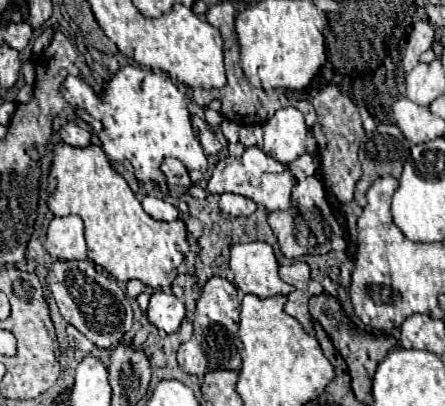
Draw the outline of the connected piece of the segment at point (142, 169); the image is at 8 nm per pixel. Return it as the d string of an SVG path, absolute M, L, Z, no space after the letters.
M127 65L109 79L109 87L103 89L103 93L99 95L83 79L67 75L61 85L61 95L71 107L79 107L87 111L93 119L99 119L103 123L99 139L109 161L113 165L123 159L131 161L135 175L141 183L157 181L181 187L191 185L189 173L174 178L167 178L163 174L159 167L165 157L179 159L187 171L207 171L207 157L191 129L187 99L165 73L155 73L151 69Z

